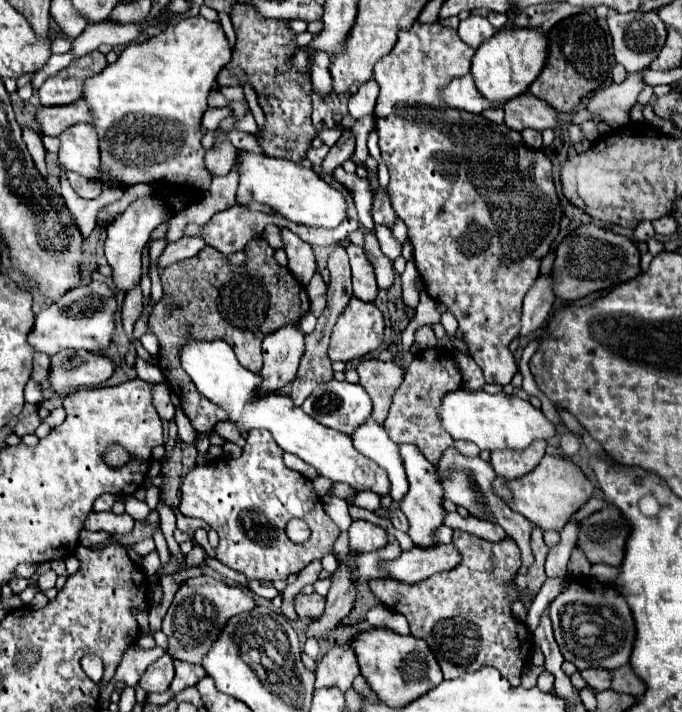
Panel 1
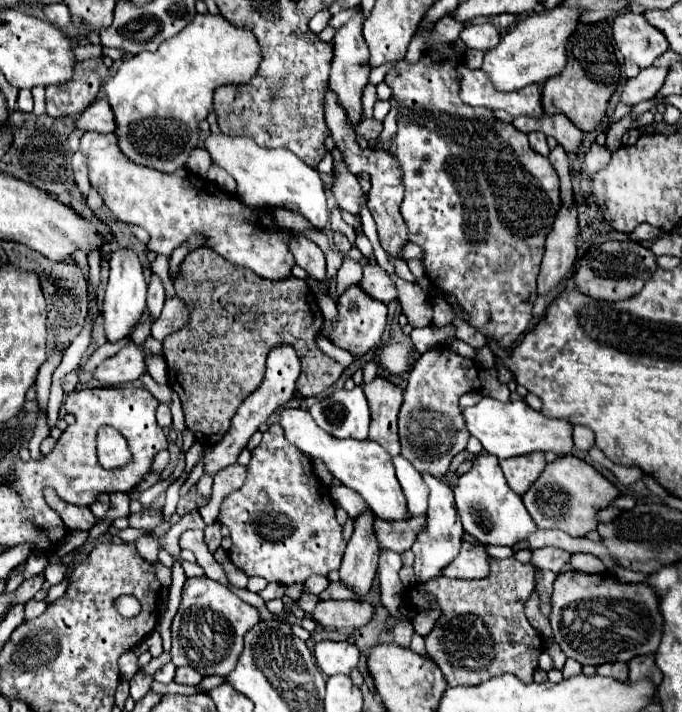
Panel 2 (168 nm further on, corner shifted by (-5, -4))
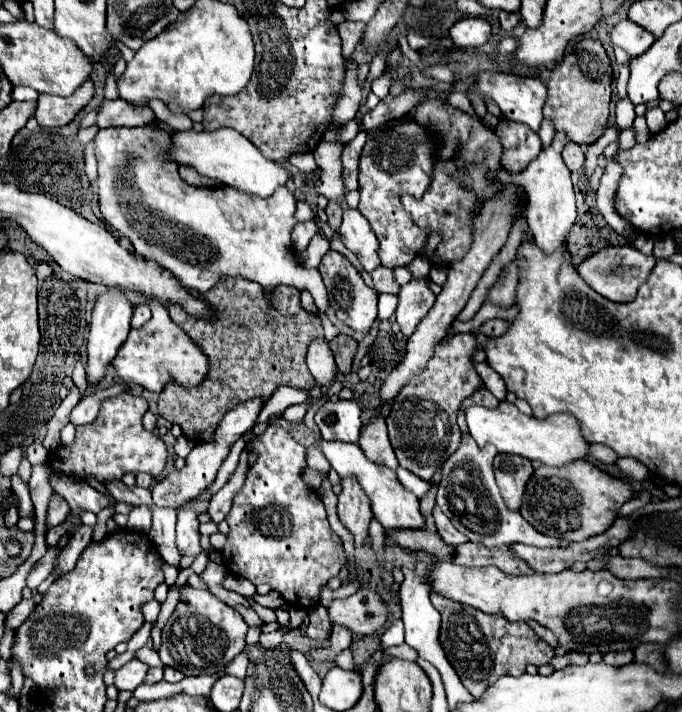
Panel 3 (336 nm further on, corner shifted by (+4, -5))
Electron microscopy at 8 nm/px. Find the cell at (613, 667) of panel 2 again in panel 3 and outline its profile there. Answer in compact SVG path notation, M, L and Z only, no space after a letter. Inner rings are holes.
M624 650L624 652L610 652L610 654L606 654L606 656L602 658L602 662L620 668L620 666L626 666L626 664L632 662L632 652L626 652L626 650Z

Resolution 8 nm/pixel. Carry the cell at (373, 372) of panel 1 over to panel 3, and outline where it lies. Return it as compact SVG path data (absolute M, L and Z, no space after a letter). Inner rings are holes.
M380 408L370 410L370 418L362 428L358 446L364 448L364 454L368 456L368 460L384 464L384 466L396 470L398 460L396 460L396 454L394 454L394 450L390 446L390 440L388 440L386 422L380 420L380 418L384 418Z

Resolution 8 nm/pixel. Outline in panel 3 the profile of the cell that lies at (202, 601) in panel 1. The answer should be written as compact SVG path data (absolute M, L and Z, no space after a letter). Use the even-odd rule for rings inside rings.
M184 586L172 616L162 628L162 648L158 654L164 666L172 666L186 676L206 676L230 664L244 650L246 632L248 624L234 608L216 600L208 590Z

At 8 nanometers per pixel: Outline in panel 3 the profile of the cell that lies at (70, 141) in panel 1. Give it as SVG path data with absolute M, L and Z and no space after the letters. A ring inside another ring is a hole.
M108 128L100 130L92 144L98 162L98 198L100 212L104 220L122 236L126 236L134 252L144 260L154 260L160 268L168 270L178 282L186 288L196 288L200 292L212 288L224 274L226 276L242 276L258 282L266 290L272 290L278 284L296 286L298 290L308 290L314 298L314 304L320 312L328 308L326 286L318 270L300 268L294 260L290 232L294 228L294 210L296 200L286 188L278 188L270 198L248 196L246 192L236 192L236 188L216 186L216 188L194 188L186 184L178 176L178 164L168 160L164 154L172 150L168 144L164 152L152 150L146 154L144 146L158 140L158 132L154 128ZM124 152L144 152L144 160L128 160Z

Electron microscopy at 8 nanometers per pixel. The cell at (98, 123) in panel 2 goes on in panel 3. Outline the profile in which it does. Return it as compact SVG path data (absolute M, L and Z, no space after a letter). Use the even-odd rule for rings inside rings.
M102 100L100 110L96 114L98 128L112 128L112 126L144 126L152 120L150 108L128 108L122 100Z

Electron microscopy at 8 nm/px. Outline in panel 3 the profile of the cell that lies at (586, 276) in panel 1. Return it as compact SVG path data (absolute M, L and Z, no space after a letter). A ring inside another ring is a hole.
M608 246L588 258L584 258L584 262L578 266L578 274L580 278L598 294L602 294L604 298L612 300L612 302L632 302L636 298L638 288L646 282L648 274L652 272L656 260L654 256L646 256L640 250L636 250L634 246Z

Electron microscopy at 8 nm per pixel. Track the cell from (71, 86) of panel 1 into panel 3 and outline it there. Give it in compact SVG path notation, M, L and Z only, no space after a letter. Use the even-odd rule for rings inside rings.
M86 78L86 82L68 98L40 94L38 108L36 108L36 120L40 126L46 126L46 128L64 126L90 102L92 96L94 96L92 78Z

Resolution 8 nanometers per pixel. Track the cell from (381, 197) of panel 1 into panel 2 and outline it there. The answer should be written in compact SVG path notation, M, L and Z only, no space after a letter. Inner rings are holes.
M327 91L325 95L325 119L327 119L327 127L335 139L335 145L339 145L339 149L345 155L345 163L353 173L359 171L367 171L371 175L371 191L367 193L367 207L377 223L377 233L379 233L379 243L385 249L385 253L393 259L403 259L401 251L403 247L409 243L407 237L407 227L405 221L401 219L399 213L399 205L403 199L403 183L401 183L401 167L397 167L397 159L393 159L393 155L389 155L387 149L379 148L361 148L355 141L355 131L351 129L345 111L337 105L337 99L333 95L333 91Z

